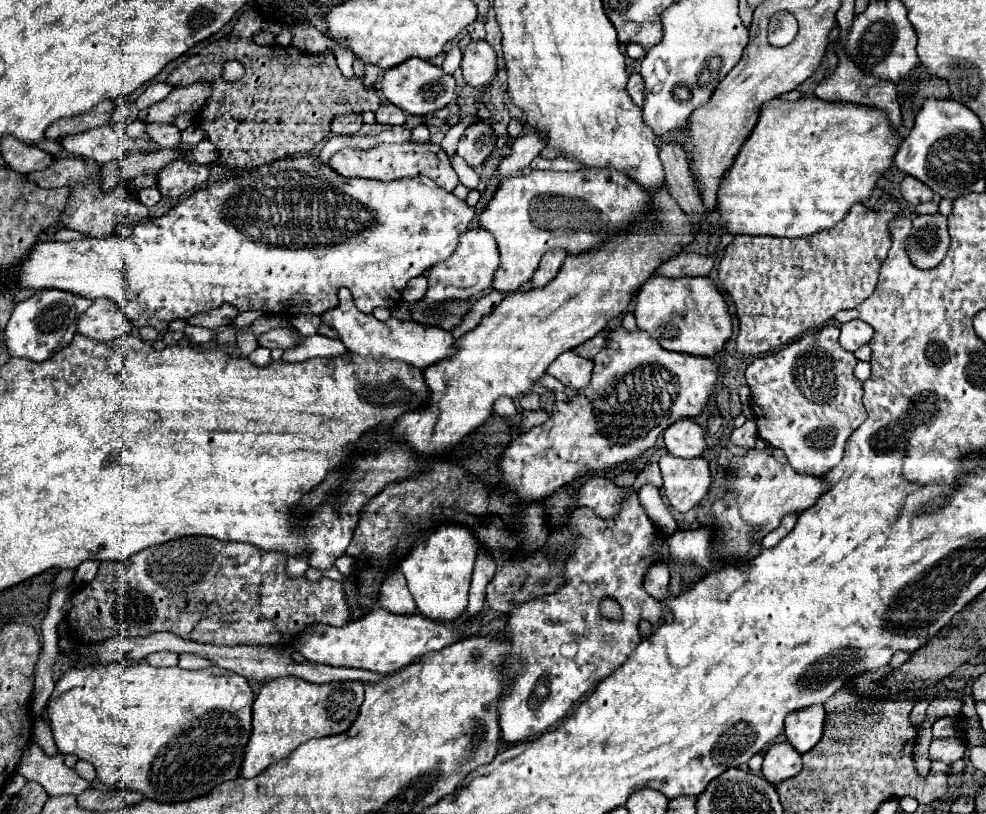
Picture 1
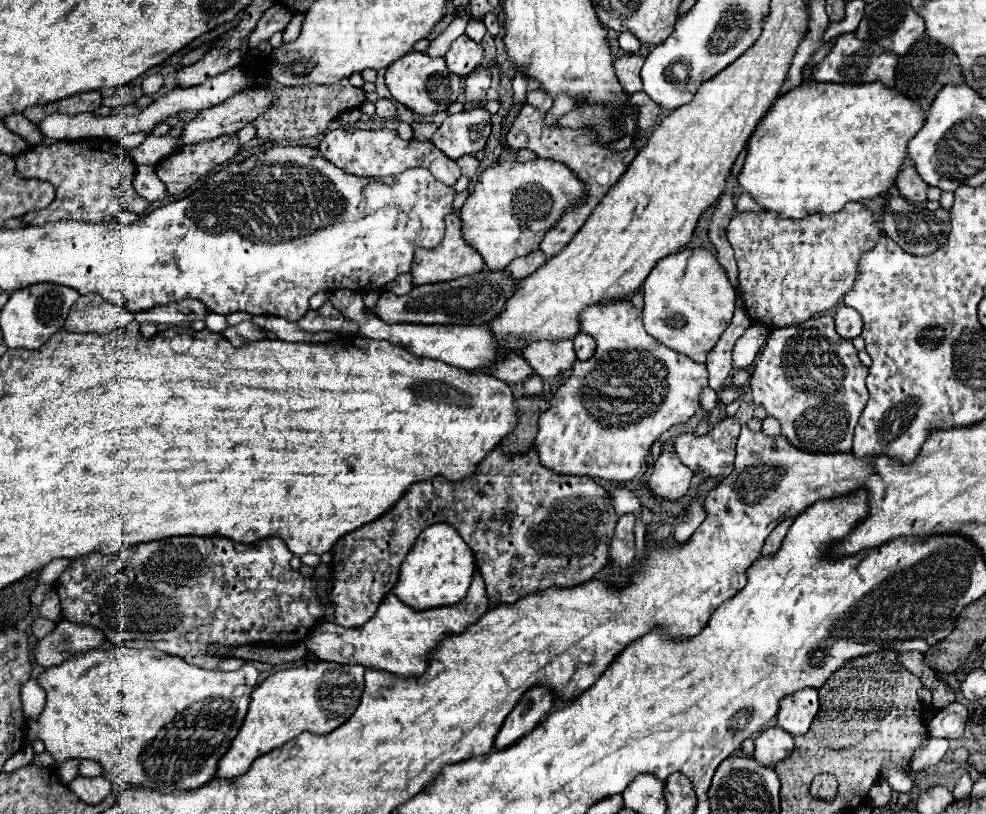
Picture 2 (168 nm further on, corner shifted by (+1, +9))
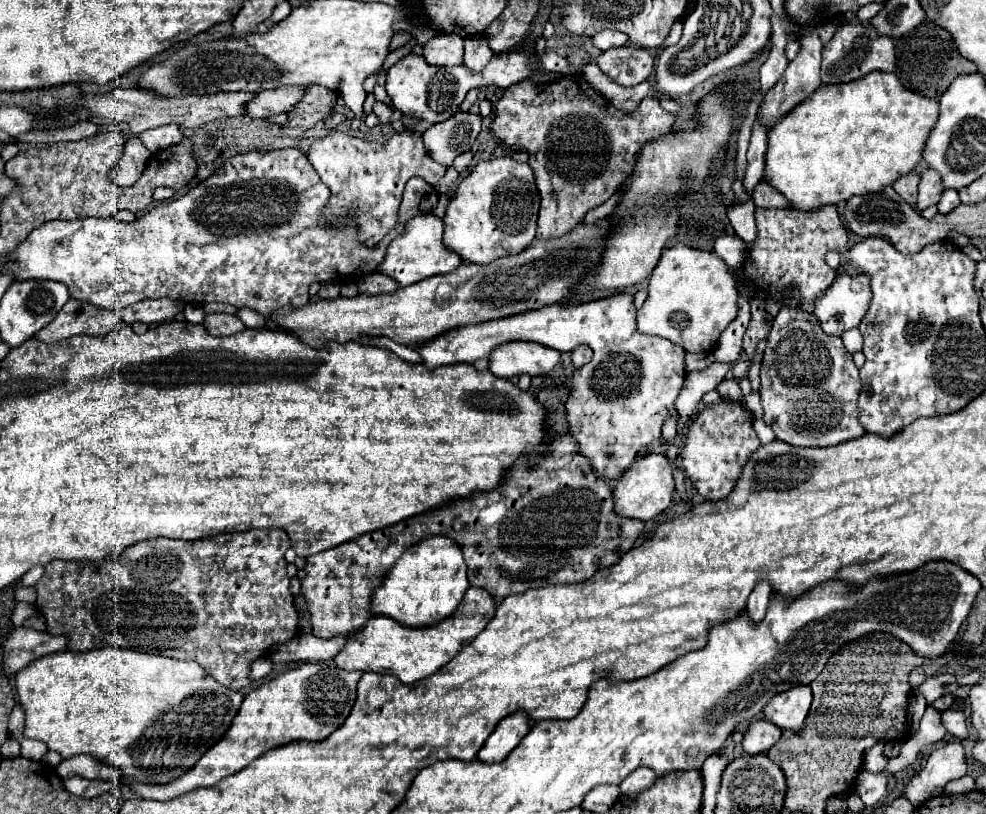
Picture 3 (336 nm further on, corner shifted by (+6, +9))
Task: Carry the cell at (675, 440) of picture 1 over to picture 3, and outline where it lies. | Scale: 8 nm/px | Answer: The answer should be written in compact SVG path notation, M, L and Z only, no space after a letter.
M722 401L718 405L710 405L708 417L696 417L690 425L688 439L680 451L682 467L702 497L710 501L724 499L724 495L732 491L740 475L740 467L758 445L760 441L752 429L752 413L744 407L744 403Z

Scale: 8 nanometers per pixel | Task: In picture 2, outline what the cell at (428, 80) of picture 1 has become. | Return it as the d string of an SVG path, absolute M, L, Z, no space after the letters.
M405 53L393 65L387 67L385 85L391 91L393 99L417 115L433 115L439 111L447 111L451 103L459 99L465 85L459 75L451 75L443 57L429 57L425 53Z

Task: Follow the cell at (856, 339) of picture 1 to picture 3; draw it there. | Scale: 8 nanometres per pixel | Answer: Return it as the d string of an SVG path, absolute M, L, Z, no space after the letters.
M842 275L816 299L814 315L828 335L842 335L860 325L868 311L870 287L864 275Z

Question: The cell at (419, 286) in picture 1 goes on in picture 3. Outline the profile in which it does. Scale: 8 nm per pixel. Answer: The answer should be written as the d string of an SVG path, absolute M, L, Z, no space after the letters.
M384 273L364 275L364 277L358 281L360 293L372 293L372 295L392 293L392 291L396 291L398 287L400 287L400 285L398 285L394 279L388 279L388 275L384 275Z

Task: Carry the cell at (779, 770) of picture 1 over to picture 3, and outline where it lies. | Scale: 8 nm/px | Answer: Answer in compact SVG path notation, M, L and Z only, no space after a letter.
M760 719L760 721L752 721L748 731L744 733L744 741L742 747L748 755L758 755L758 753L766 753L772 745L776 745L782 737L782 729L778 729L774 723Z

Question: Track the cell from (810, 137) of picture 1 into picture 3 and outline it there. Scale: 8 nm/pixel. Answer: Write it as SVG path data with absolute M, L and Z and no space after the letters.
M870 73L870 75L862 77L862 79L852 81L852 83L820 85L808 99L804 99L804 103L796 105L792 111L788 111L788 115L784 115L784 119L780 119L780 121L776 121L776 125L768 127L768 149L766 149L762 181L768 183L770 187L774 187L780 195L784 195L786 201L798 211L816 211L816 209L820 209L824 205L836 205L836 203L848 201L852 195L866 195L866 193L872 193L872 191L880 191L886 185L892 185L898 175L912 171L914 165L920 163L926 137L928 137L932 125L936 123L936 119L938 119L938 101L920 97L920 95L904 89L904 85L896 79L894 73Z

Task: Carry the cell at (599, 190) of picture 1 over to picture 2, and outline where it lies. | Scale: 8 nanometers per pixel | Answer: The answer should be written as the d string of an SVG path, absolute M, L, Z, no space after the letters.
M545 159L497 163L479 175L471 195L459 211L463 239L467 245L477 247L477 253L491 271L501 271L513 259L535 251L549 227L557 223L563 209L577 207L583 193L585 183L581 183L563 163Z

